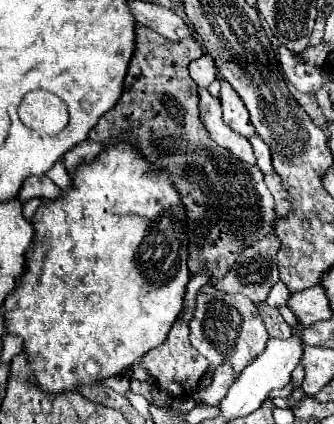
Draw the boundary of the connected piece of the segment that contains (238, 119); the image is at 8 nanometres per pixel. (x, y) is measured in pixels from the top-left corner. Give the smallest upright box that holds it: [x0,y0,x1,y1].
[218,74,254,138]

